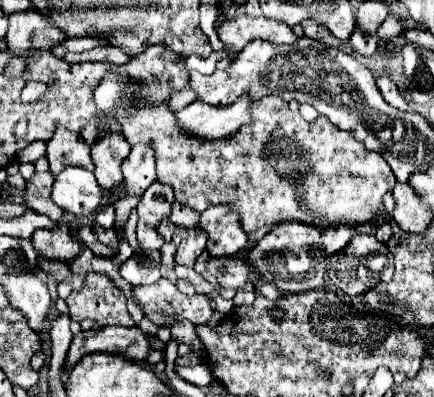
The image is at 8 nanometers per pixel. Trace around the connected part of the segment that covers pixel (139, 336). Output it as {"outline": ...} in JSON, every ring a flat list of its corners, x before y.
{"outline":[[106,326,100,328,98,332,80,332,74,336,70,350,68,350,68,360,66,366,72,370,72,366,86,354,92,352,110,352,110,354,120,354,130,360,146,360,148,350,152,350,150,342,146,340,146,334,138,328,124,328,124,326]]}

